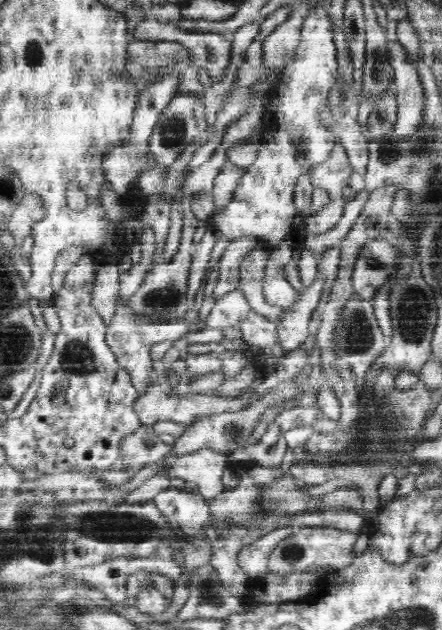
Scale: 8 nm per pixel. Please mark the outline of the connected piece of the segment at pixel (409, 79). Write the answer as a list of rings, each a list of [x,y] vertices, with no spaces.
[[[401,44],[392,45],[392,66],[396,78],[398,92],[398,118],[394,124],[394,132],[404,136],[416,130],[416,122],[420,122],[420,106],[424,102],[424,92],[420,90],[419,76],[416,68],[408,62],[406,49]]]

